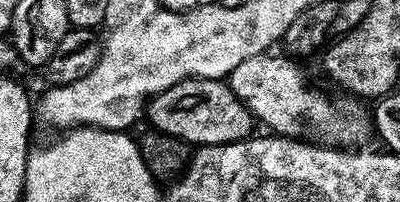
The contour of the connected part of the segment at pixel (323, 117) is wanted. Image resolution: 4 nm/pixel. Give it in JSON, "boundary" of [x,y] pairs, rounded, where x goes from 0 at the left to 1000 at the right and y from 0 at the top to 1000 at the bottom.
{"boundary":[[[668,257],[660,267],[653,267],[650,277],[630,277],[630,297],[610,297],[610,317],[600,317],[600,337],[590,337],[590,356],[580,356],[575,366],[575,381],[570,391],[570,416],[573,426],[585,446],[588,475],[593,475],[605,510],[625,540],[625,559],[635,569],[638,589],[648,609],[655,604],[665,624],[678,624],[683,658],[695,673],[745,673],[753,663],[745,663],[753,653],[755,639],[768,624],[770,639],[778,644],[780,658],[788,663],[793,698],[803,708],[808,728],[815,733],[905,733],[913,723],[905,723],[913,713],[915,698],[923,693],[925,663],[930,683],[930,584],[928,569],[920,559],[920,545],[913,545],[908,510],[895,495],[875,495],[885,505],[833,505],[830,490],[825,485],[813,485],[810,470],[803,465],[800,450],[795,446],[783,446],[780,431],[765,426],[765,386],[760,371],[755,371],[755,347],[750,332],[743,327],[740,312],[735,307],[723,307],[735,302],[728,297],[723,282],[715,287],[683,287],[688,272],[683,262]]]}

